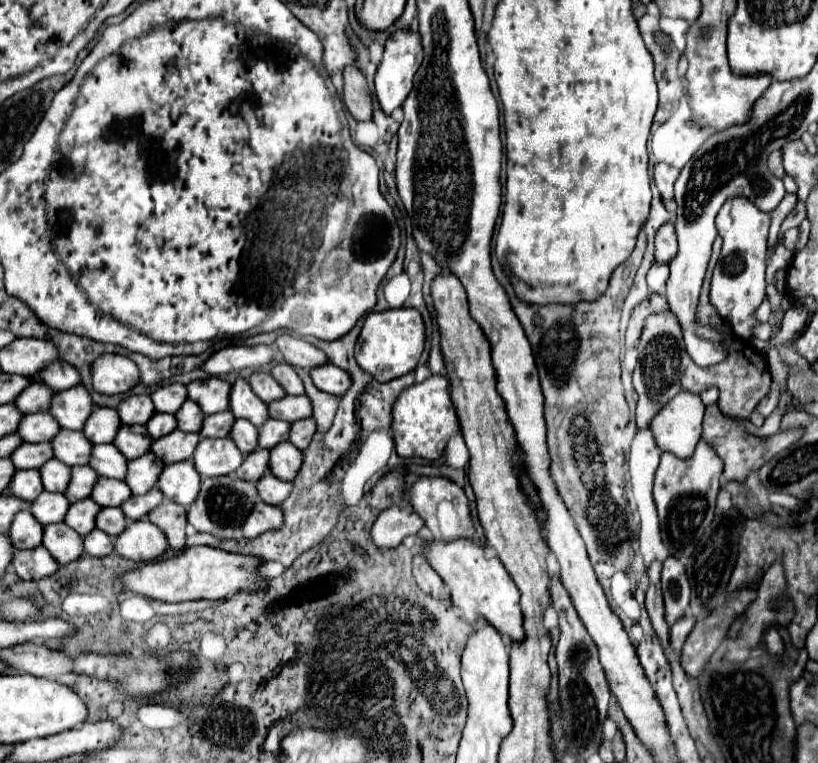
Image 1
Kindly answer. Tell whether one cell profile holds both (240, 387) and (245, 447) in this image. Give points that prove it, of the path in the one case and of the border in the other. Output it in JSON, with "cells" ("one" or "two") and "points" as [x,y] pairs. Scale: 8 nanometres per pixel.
{"cells":"two","points":[[236,419],[242,418],[245,420],[249,420],[250,423],[253,423],[259,429]]}

